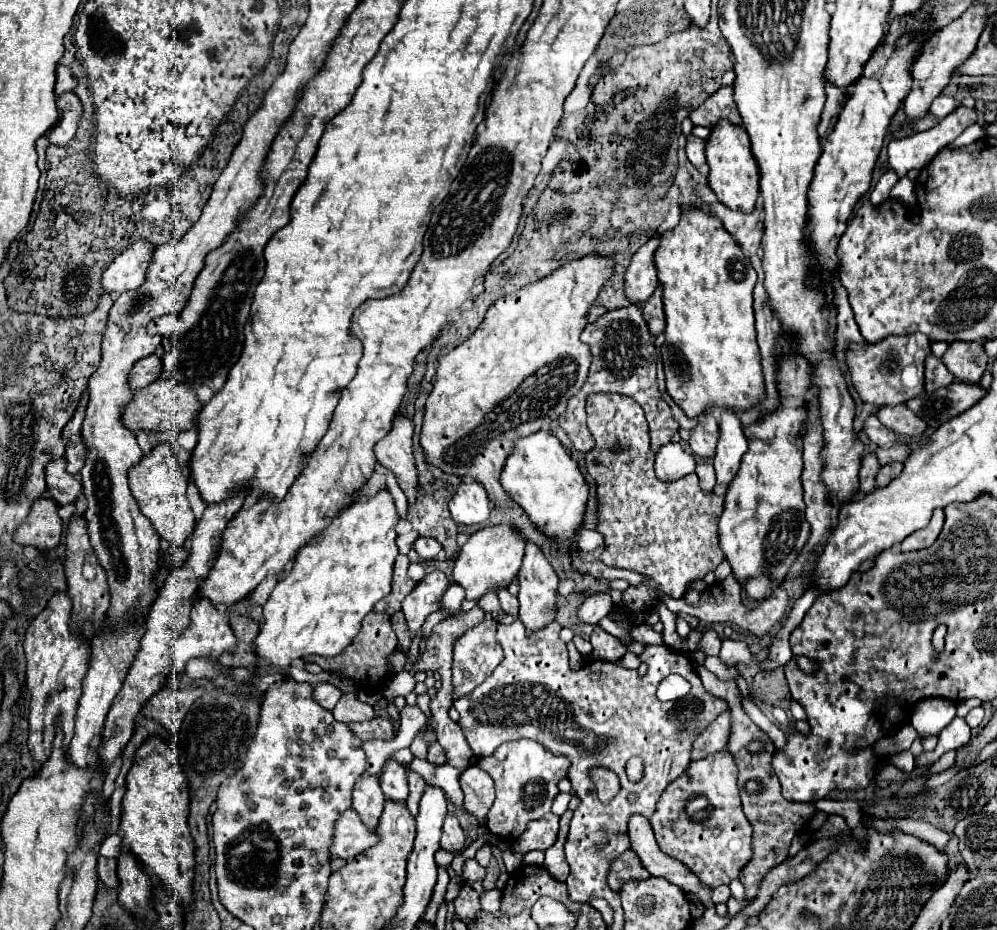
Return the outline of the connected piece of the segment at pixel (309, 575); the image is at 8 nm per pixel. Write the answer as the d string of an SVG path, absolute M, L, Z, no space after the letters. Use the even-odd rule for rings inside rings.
M387 487L373 497L359 499L339 517L335 517L331 521L331 527L327 529L327 535L323 535L319 543L311 543L311 547L303 547L303 551L299 551L299 559L295 559L287 575L275 585L271 597L263 605L265 621L261 623L259 635L255 639L255 653L279 667L289 667L293 659L311 653L323 657L339 655L359 633L363 617L379 599L383 599L391 591L393 563L399 555L399 549L395 545L397 523L399 515Z

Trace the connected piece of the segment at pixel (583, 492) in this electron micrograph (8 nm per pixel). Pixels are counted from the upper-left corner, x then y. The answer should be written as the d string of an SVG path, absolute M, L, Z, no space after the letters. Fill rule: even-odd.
M545 431L515 441L515 451L507 457L501 485L511 499L523 507L531 523L549 539L555 557L577 557L577 533L583 529L589 485L579 471L579 463L565 451L561 441Z

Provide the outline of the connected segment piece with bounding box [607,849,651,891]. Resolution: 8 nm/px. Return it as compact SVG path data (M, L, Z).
M631 849L625 851L623 855L619 855L619 859L615 859L615 863L611 863L611 875L607 877L607 883L613 891L619 891L623 883L631 881L631 879L647 879L651 877L649 871L643 867L639 855Z

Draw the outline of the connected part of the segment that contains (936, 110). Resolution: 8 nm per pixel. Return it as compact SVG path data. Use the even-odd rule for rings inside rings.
M939 95L935 101L933 101L933 105L931 105L931 115L935 115L937 119L943 119L945 115L949 115L955 107L957 107L959 103L953 99L953 97L947 97L947 95Z

